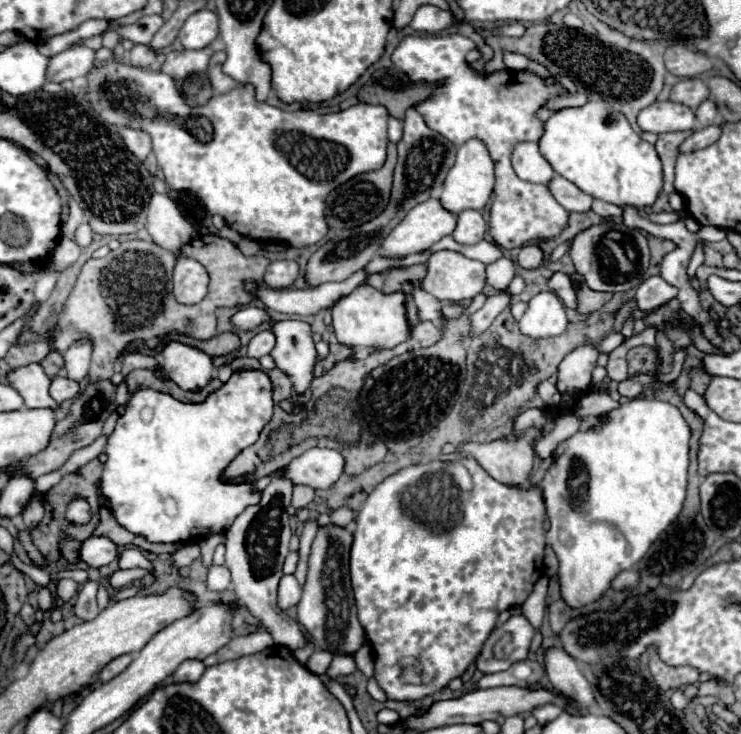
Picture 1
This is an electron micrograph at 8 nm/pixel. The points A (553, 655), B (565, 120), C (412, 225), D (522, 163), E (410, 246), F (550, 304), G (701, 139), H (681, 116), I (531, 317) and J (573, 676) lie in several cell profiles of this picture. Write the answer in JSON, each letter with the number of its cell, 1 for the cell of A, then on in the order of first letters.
{"A":1,"B":2,"C":3,"D":4,"E":3,"F":5,"G":6,"H":7,"I":5,"J":1}

